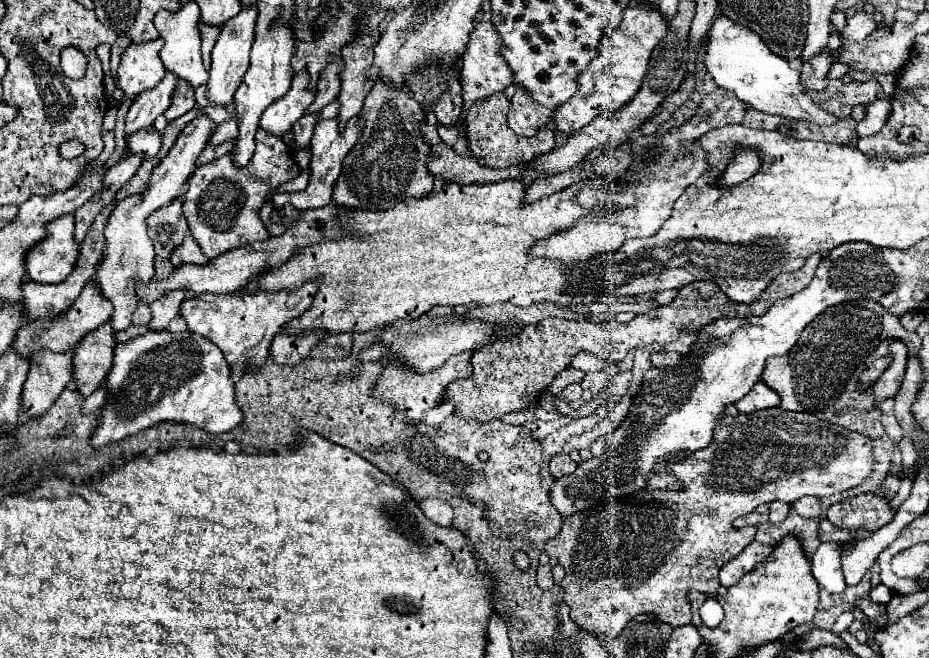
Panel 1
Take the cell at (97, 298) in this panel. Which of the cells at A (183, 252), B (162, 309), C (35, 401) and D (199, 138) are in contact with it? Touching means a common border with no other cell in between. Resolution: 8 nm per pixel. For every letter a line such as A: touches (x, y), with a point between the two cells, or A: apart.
A: apart
B: apart
C: touches (51, 350)
D: touches (105, 296)

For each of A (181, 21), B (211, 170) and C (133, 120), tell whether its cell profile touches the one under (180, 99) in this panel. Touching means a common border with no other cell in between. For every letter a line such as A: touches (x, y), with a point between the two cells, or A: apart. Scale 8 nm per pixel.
A: touches (187, 82)
B: apart
C: touches (171, 97)

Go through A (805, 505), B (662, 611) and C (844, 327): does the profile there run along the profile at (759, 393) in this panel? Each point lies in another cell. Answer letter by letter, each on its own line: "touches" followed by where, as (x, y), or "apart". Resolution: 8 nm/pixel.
A: apart
B: touches (759, 409)
C: touches (773, 390)

